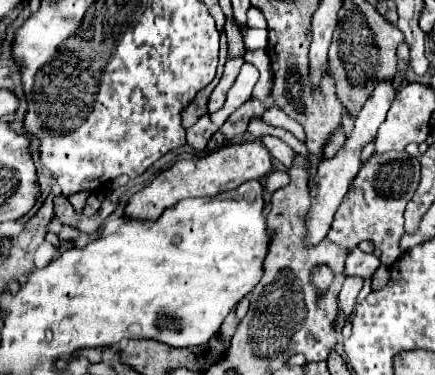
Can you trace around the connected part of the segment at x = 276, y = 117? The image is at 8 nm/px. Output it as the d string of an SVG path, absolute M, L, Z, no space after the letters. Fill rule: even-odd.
M272 106L270 110L266 110L264 112L264 118L262 118L264 122L268 122L268 124L272 124L272 126L282 126L282 128L286 128L286 130L290 130L300 142L304 142L306 140L306 134L304 134L304 128L296 122L296 120L292 120L292 118L288 118L280 108L276 108L276 106Z

